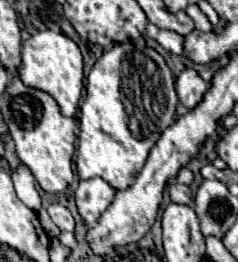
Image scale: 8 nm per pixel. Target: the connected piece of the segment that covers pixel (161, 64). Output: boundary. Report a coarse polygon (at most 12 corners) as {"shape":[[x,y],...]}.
{"shape":[[117,44],[87,76],[77,176],[133,184],[175,120],[163,56]]}

